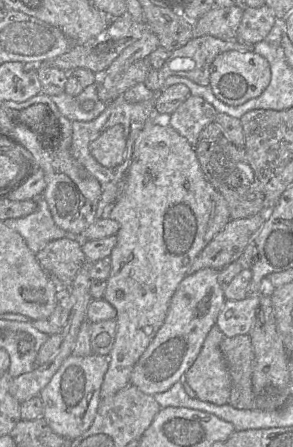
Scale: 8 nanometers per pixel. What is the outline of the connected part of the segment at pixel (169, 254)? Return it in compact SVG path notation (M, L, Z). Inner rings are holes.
M158 116L139 132L122 192L106 216L119 224L103 296L117 311L117 333L101 399L130 385L131 372L163 325L174 292L199 253L231 220L226 200L206 179L194 147Z

